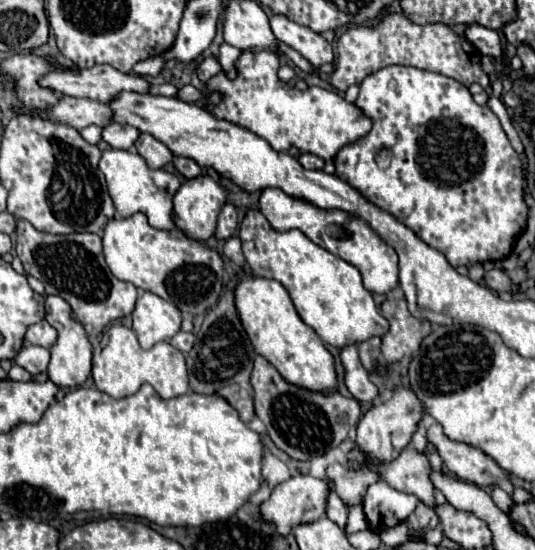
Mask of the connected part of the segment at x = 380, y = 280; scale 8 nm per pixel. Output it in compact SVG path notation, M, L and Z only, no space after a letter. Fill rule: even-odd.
M266 188L260 196L260 212L268 218L270 226L276 232L288 232L288 230L300 230L304 232L314 244L326 248L328 252L340 256L342 260L356 266L362 274L362 282L370 292L388 294L398 284L398 256L396 252L384 244L374 230L360 218L350 216L342 210L320 210L312 206L310 202L290 198L280 188Z

